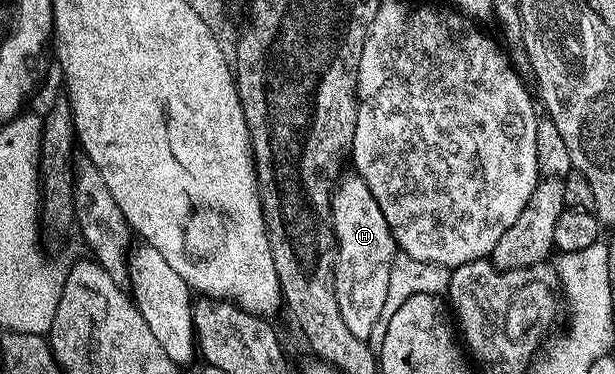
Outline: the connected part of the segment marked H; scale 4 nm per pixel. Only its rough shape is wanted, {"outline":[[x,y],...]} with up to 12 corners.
{"outline":[[373,191],[331,195],[341,317],[370,342],[397,246]]}

